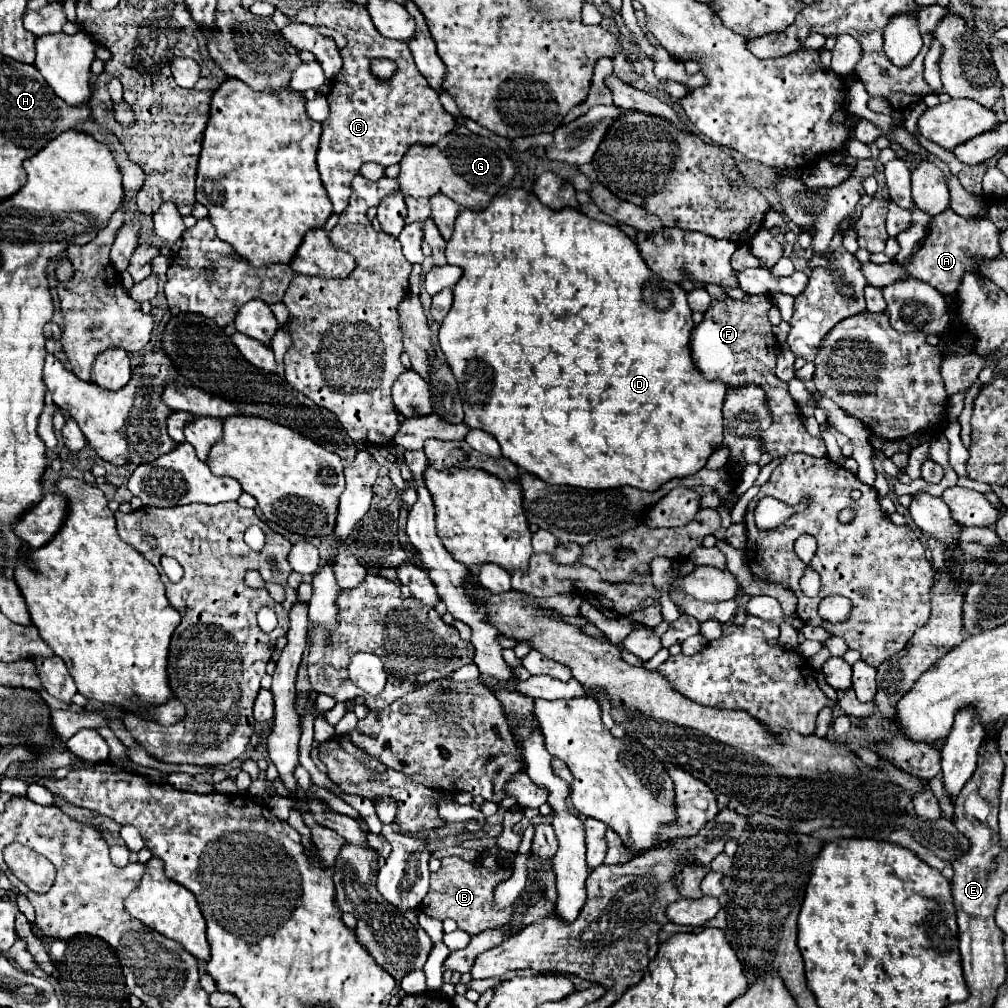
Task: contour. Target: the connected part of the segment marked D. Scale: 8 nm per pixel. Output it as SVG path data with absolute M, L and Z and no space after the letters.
M512 188L508 194L504 196L496 196L490 206L486 210L462 210L458 220L456 220L456 228L454 228L454 234L452 238L448 240L448 248L446 248L446 260L448 264L454 264L454 266L460 266L464 270L464 276L462 280L458 282L458 286L454 286L454 304L452 304L452 310L448 312L448 318L442 322L440 326L440 334L438 334L438 340L440 340L440 348L446 356L446 362L450 364L454 376L456 376L456 382L458 382L458 394L460 394L460 400L464 404L464 422L468 428L478 428L478 430L484 430L488 434L492 434L498 444L500 444L500 450L502 450L502 456L506 456L508 460L512 460L516 466L520 466L522 470L542 478L544 482L548 484L566 484L566 486L576 486L576 488L590 488L590 490L610 490L610 488L616 488L616 486L634 486L638 490L646 490L646 492L654 492L658 486L674 480L674 478L686 478L686 476L692 476L696 474L698 470L704 468L708 456L722 444L722 402L724 402L724 382L722 380L706 380L702 376L702 372L694 366L692 362L692 354L690 354L690 334L692 334L692 328L694 328L694 322L692 322L692 310L688 308L688 302L686 302L686 292L678 286L678 284L672 284L672 282L664 282L662 278L658 278L654 272L650 272L650 268L646 266L646 262L642 260L638 248L634 246L634 242L622 234L616 226L606 226L604 222L598 222L598 220L592 220L584 214L580 214L576 208L566 208L566 210L550 210L548 206L544 206L542 202L538 202L538 198L534 194L526 194L524 190L520 188Z

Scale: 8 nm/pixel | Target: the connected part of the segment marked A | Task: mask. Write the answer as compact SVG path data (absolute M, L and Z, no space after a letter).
M948 208L930 220L928 236L924 238L922 248L918 250L918 254L914 254L914 258L908 266L900 266L898 262L888 262L888 264L880 264L880 266L866 262L862 266L862 272L868 280L868 284L876 286L876 288L884 288L890 282L896 282L902 278L916 278L920 282L928 282L932 288L936 288L940 294L946 296L946 294L956 292L956 288L960 286L966 272L974 272L974 274L982 276L982 272L978 270L978 262L994 260L994 258L998 258L998 254L1002 254L998 240L1000 240L1000 232L994 228L992 222L966 220Z

